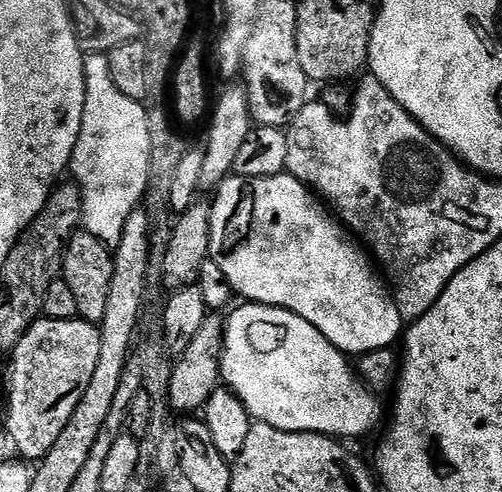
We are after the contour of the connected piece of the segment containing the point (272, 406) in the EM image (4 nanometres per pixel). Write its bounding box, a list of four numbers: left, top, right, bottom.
[220,301,380,441]

